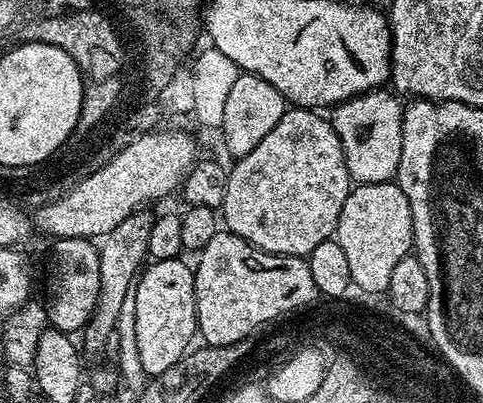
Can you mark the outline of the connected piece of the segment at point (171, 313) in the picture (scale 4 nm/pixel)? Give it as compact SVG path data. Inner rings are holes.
M179 257L151 261L138 274L133 286L133 304L139 362L148 378L156 377L176 365L192 348L191 340L196 340L199 324L194 268Z

